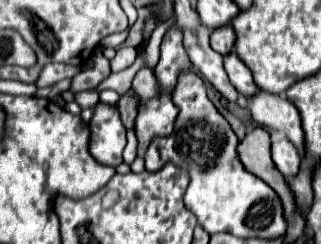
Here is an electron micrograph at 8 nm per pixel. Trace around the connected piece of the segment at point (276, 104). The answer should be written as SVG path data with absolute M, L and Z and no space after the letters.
M260 90L248 96L248 102L254 122L284 132L288 140L298 148L298 152L304 152L304 132L300 126L300 114L286 96Z

